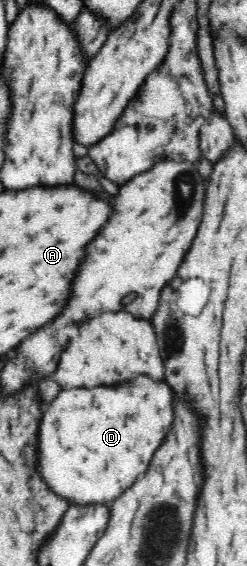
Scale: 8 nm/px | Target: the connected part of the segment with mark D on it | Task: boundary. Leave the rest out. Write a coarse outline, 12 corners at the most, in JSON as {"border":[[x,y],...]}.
{"border":[[141,376],[63,390],[37,468],[70,505],[109,505],[149,468],[173,390]]}

